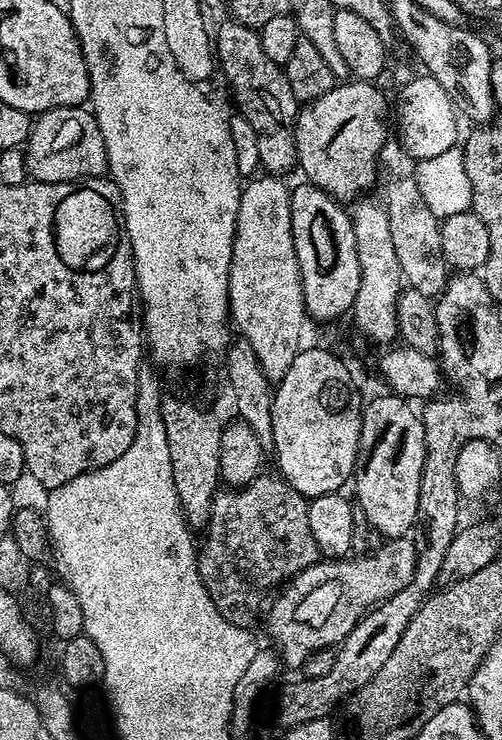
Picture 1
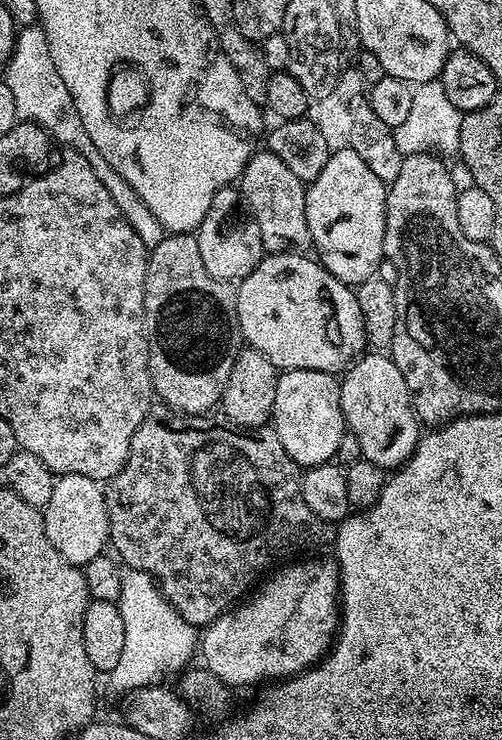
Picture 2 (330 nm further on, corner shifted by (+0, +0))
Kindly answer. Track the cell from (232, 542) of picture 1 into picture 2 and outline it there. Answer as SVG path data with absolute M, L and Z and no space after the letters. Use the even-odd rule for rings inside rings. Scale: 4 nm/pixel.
M155 418L146 419L142 422L142 426L138 426L138 430L130 442L130 454L126 458L126 466L122 466L122 470L114 479L103 485L106 514L109 515L108 539L111 547L116 547L115 555L121 561L124 559L128 563L129 569L137 572L149 572L160 585L160 590L164 593L165 598L176 608L177 614L194 626L207 626L217 620L223 612L229 611L277 562L283 561L285 558L296 558L301 554L315 553L312 552L315 548L324 548L327 544L329 547L334 540L333 525L329 521L318 518L318 514L314 514L314 510L310 510L310 506L306 506L306 498L302 498L302 486L300 485L301 465L294 463L290 454L286 454L286 446L282 446L275 428L271 426L262 428L227 427L175 428L174 425L163 424L162 421L155 420Z

